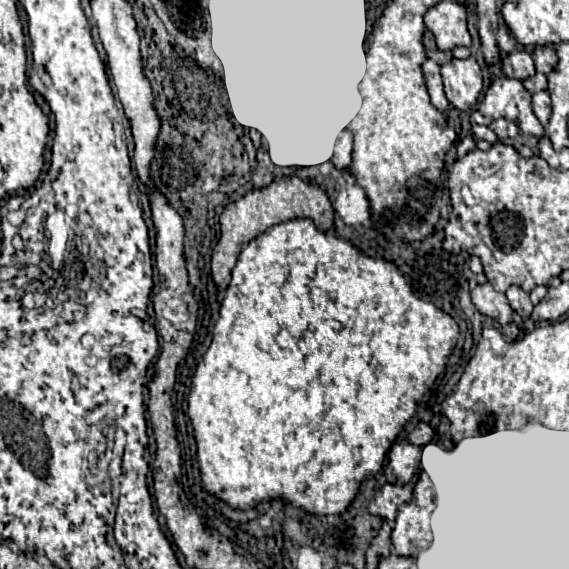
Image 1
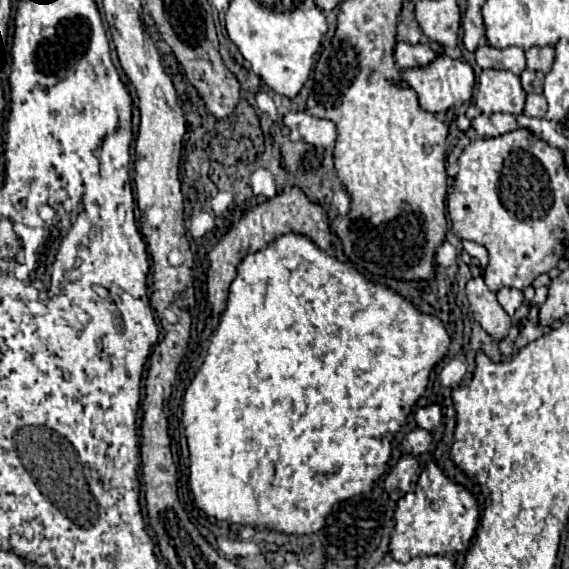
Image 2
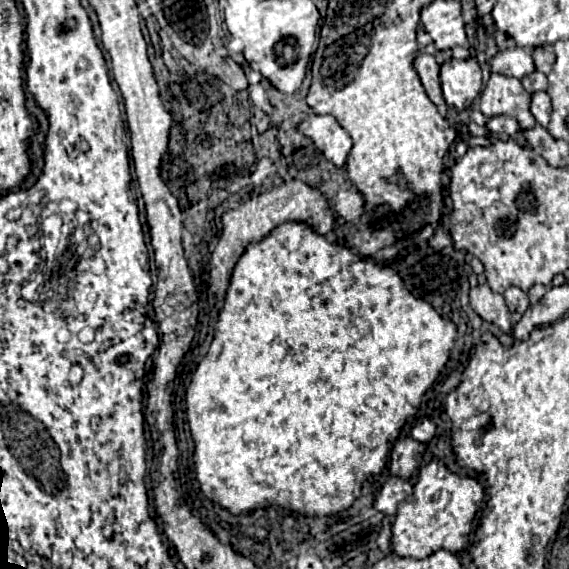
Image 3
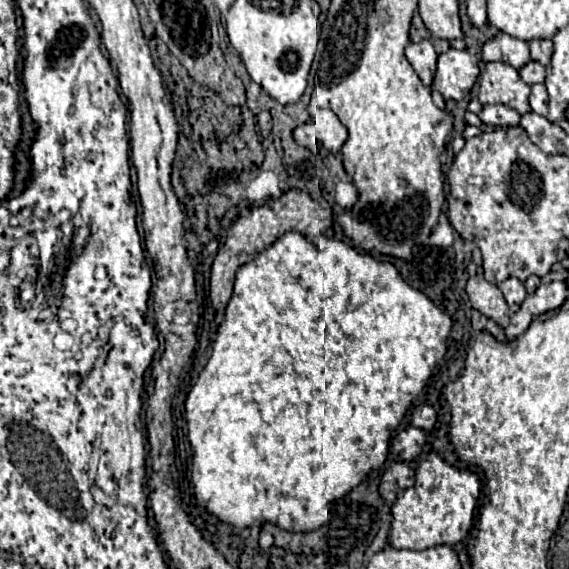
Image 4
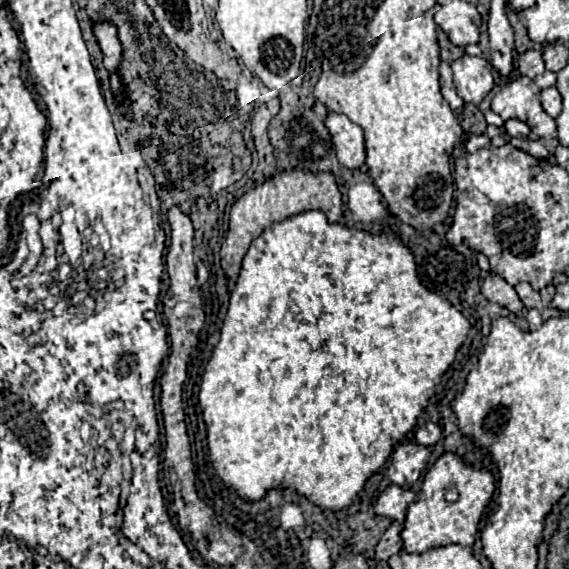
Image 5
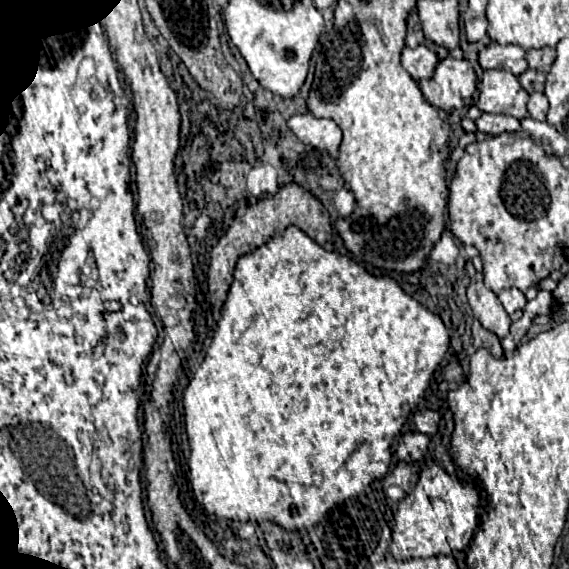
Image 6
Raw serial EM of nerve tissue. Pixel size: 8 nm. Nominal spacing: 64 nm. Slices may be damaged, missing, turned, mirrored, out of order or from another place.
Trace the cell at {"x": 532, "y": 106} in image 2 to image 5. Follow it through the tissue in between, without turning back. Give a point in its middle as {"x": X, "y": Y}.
{"x": 552, "y": 101}

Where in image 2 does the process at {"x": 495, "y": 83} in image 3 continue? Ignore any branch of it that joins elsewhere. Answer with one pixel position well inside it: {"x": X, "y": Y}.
{"x": 499, "y": 91}

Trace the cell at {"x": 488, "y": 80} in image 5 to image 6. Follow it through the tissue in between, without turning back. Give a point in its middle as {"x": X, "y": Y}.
{"x": 453, "y": 83}

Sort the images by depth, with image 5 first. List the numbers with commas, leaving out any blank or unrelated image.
5, 1, 3, 4, 6, 2

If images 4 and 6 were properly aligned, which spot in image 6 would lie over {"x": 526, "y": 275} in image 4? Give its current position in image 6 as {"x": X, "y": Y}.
{"x": 527, "y": 284}

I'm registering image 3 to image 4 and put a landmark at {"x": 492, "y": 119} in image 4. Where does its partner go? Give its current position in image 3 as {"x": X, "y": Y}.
{"x": 493, "y": 128}

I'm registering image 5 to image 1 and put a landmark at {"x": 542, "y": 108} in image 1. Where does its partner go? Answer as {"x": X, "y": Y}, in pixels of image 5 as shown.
{"x": 551, "y": 104}

